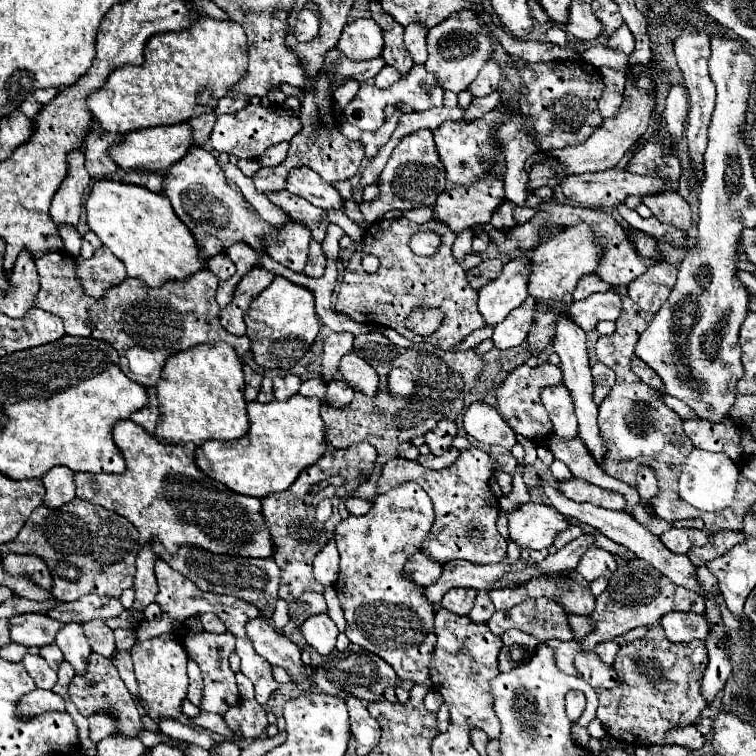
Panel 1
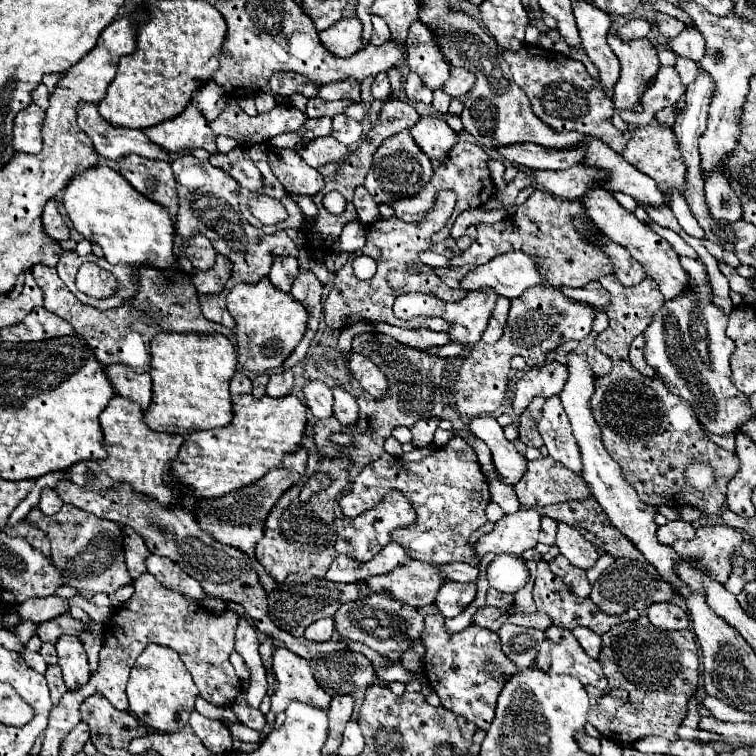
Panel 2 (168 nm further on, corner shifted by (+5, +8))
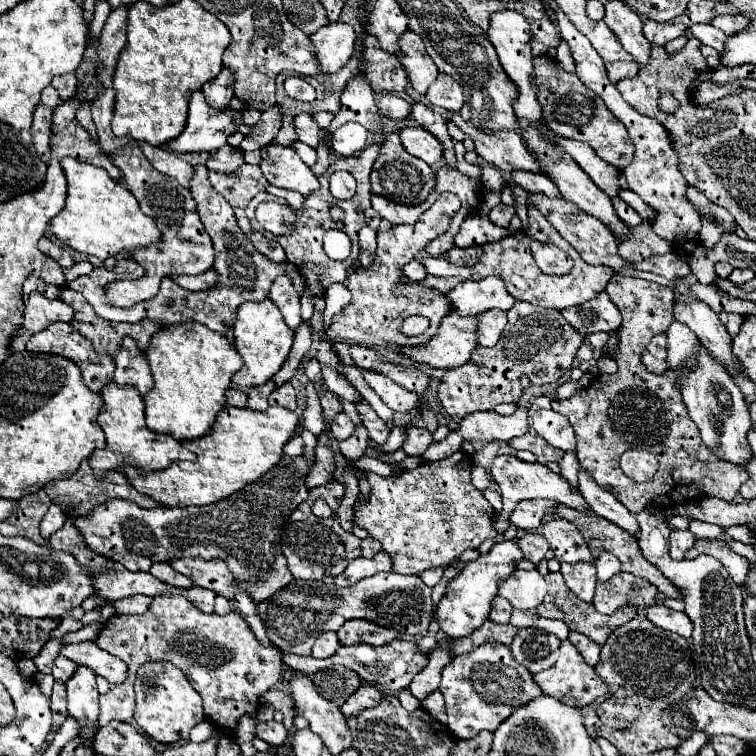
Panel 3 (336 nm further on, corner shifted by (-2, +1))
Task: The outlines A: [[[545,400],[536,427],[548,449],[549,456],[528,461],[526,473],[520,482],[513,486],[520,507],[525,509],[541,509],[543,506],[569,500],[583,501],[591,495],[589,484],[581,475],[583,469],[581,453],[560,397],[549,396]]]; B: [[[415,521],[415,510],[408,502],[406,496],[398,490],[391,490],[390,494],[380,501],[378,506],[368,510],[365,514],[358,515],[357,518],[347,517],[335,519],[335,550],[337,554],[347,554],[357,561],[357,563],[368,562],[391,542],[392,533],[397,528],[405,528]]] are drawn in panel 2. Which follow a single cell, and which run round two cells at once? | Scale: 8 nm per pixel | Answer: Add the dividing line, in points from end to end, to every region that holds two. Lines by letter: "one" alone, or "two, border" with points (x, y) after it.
A: two, border (549, 456), (555, 458), (573, 472), (580, 474)
B: one

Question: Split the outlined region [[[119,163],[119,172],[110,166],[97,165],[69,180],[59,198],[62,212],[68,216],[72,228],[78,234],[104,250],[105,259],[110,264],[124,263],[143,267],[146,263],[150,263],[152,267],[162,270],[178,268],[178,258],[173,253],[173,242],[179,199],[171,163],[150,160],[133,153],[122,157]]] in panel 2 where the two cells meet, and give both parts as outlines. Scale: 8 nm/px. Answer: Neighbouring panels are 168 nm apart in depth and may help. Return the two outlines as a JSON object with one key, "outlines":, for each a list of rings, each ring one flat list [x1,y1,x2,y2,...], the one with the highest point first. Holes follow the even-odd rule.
{"outlines":[[[133,153,122,157,119,163,119,174,132,185,132,188,166,209,172,223,175,223,179,199,171,163,150,160]],[[97,165,75,175,63,188,59,200,62,212,72,222,72,228,88,242,100,246,110,264,143,267,150,263,162,270,178,268,178,258,173,253,176,231,170,214,134,190,110,166]]]}

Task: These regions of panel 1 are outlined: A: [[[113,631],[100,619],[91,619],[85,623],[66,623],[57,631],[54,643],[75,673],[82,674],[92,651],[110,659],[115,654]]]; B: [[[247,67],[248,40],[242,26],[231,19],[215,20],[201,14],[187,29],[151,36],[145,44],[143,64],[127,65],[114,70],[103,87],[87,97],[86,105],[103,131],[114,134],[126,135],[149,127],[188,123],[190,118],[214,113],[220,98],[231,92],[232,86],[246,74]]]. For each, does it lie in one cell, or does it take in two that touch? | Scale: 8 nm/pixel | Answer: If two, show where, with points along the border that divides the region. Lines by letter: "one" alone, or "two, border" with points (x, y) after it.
A: two, border (82, 623), (82, 630), (91, 651)
B: one

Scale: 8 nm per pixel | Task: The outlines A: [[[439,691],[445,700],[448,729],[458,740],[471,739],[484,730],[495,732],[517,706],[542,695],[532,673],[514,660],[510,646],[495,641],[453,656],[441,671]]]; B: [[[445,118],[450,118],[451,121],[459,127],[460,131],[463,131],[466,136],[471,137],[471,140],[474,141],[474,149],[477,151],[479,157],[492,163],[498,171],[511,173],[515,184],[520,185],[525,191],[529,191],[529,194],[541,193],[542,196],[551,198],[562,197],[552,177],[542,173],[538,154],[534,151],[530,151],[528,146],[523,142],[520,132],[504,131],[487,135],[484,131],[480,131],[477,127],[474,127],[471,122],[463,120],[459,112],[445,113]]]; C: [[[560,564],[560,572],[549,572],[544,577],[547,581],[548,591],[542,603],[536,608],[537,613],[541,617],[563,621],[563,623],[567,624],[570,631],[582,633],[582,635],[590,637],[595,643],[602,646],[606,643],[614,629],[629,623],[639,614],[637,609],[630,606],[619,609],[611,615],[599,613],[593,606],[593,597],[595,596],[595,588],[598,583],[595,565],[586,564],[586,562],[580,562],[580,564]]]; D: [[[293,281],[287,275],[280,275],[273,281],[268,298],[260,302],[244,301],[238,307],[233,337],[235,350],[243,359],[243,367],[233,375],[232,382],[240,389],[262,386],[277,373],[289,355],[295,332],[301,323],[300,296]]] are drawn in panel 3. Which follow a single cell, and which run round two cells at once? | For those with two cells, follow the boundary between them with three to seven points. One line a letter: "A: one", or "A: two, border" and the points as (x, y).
A: one
B: two, border (511, 173), (520, 169), (541, 173)
C: two, border (560, 571), (564, 583), (576, 596), (587, 602), (592, 602)
D: two, border (268, 298), (275, 303), (284, 322), (294, 332)

